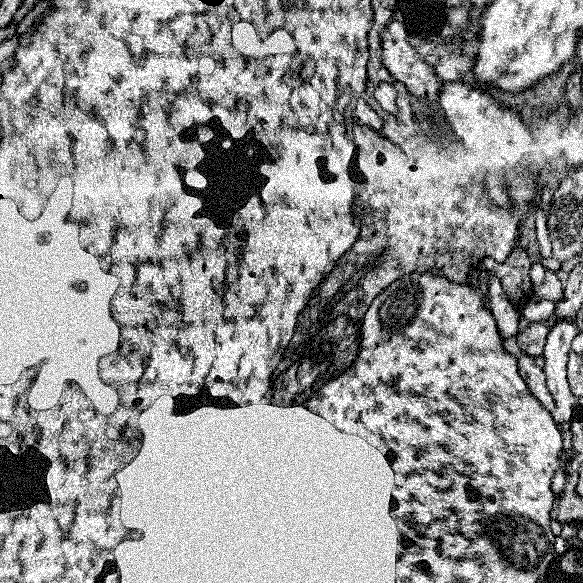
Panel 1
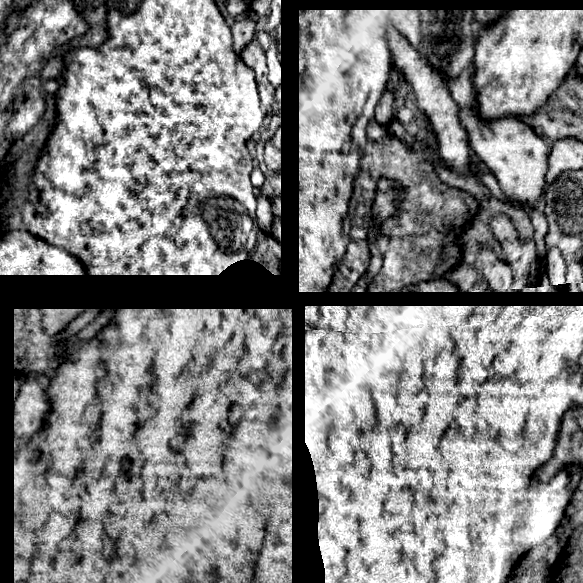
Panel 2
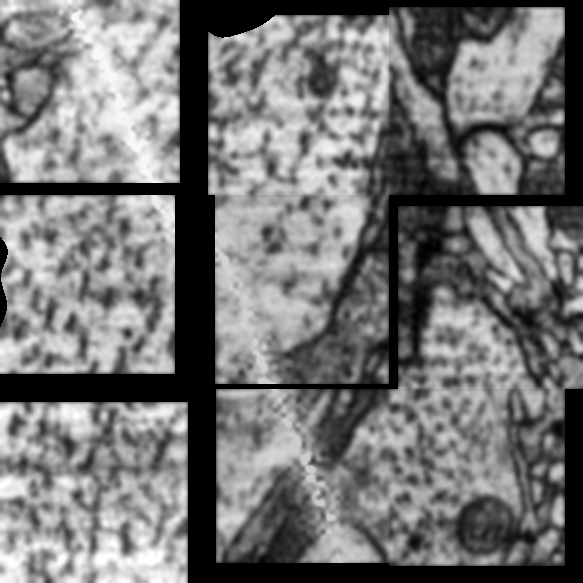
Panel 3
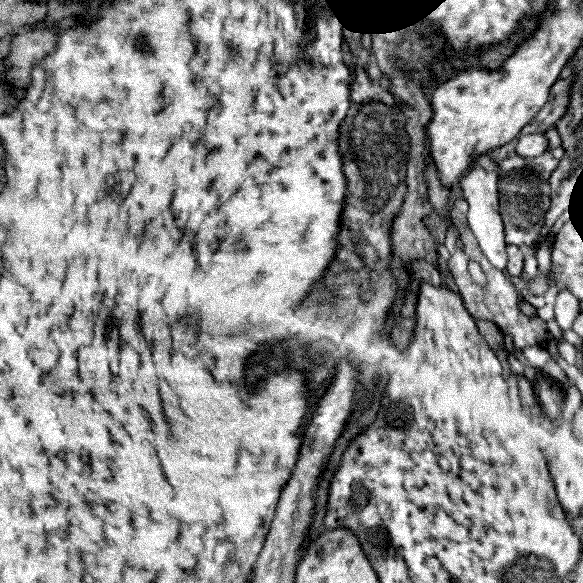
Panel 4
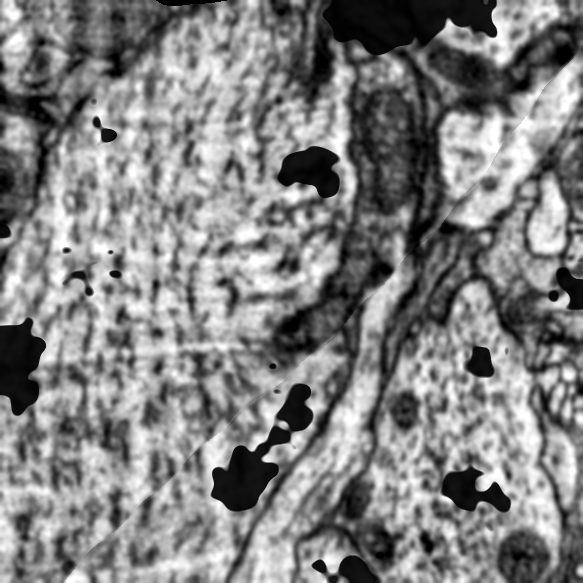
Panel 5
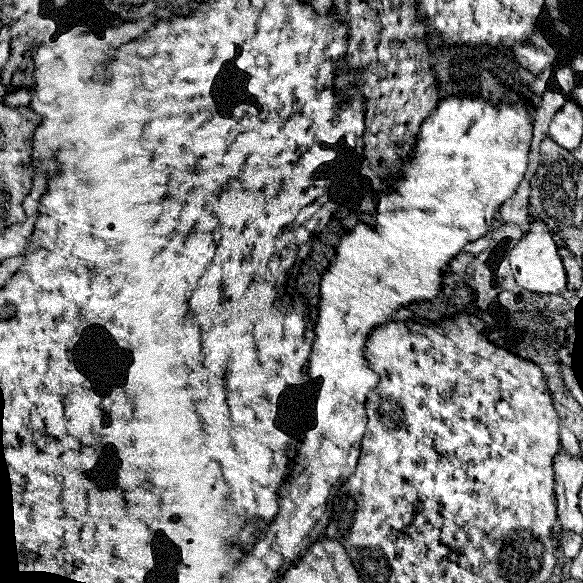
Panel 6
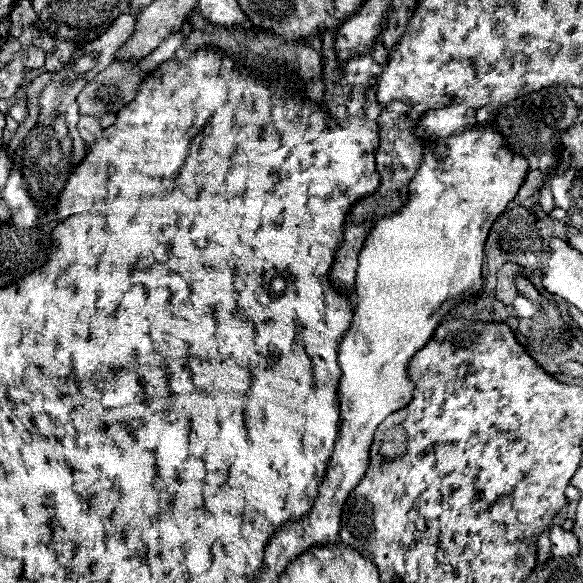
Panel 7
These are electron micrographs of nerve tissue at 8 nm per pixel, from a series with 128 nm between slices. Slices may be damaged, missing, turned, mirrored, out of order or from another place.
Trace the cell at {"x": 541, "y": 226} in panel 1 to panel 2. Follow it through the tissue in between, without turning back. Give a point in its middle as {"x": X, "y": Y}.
{"x": 568, "y": 154}

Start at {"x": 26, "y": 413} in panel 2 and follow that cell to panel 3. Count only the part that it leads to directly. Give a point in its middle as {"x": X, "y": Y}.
{"x": 31, "y": 85}

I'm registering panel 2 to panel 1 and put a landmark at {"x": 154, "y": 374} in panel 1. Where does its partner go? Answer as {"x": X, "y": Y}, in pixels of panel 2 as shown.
{"x": 445, "y": 369}

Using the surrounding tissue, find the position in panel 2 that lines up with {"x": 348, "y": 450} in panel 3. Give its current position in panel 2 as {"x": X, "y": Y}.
{"x": 42, "y": 167}

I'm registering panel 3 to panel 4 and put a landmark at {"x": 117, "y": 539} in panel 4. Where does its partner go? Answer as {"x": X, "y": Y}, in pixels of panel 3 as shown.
{"x": 78, "y": 559}

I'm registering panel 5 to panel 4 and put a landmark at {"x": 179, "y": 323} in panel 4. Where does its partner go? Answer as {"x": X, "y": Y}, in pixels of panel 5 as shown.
{"x": 195, "y": 323}

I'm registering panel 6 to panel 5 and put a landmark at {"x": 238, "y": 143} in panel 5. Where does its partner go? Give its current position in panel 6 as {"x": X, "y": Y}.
{"x": 278, "y": 105}

